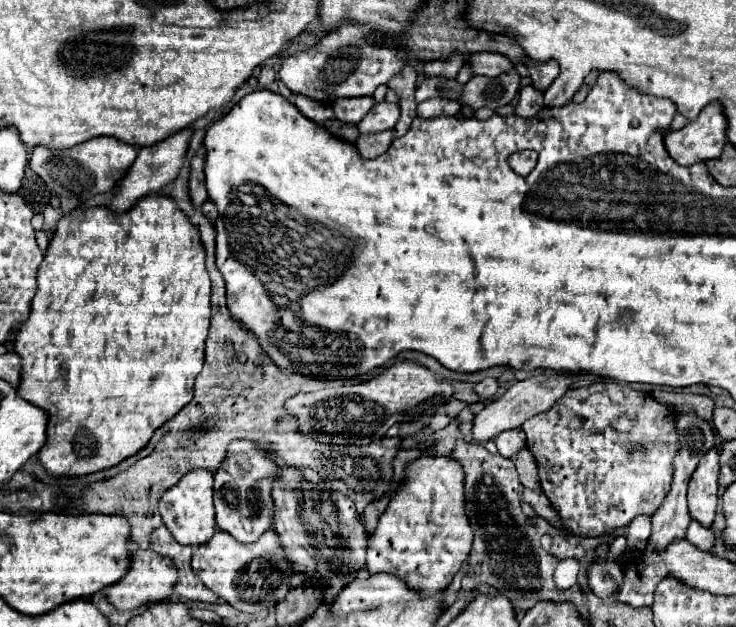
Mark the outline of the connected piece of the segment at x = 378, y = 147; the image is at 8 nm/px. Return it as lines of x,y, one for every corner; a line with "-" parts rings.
392,130
378,132
378,134
360,134
360,138
356,142
356,148
360,150
360,154
364,158
376,158
390,148
392,138
394,138

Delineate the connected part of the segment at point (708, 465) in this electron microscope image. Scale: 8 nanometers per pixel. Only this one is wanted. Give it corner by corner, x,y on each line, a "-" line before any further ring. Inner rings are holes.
714,446
704,454
704,460
700,460
688,484
688,510
702,526
710,526
714,522
718,504
718,474
720,452

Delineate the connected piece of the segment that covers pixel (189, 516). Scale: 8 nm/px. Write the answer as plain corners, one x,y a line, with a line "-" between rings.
192,470
176,486
166,490
158,502
162,522
178,544
204,544
216,532
214,506
212,506
212,478
210,470

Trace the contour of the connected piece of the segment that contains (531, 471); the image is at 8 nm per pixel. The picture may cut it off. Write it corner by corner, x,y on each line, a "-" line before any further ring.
526,448
516,456
516,470
520,478
538,478
538,466
534,462
534,456

